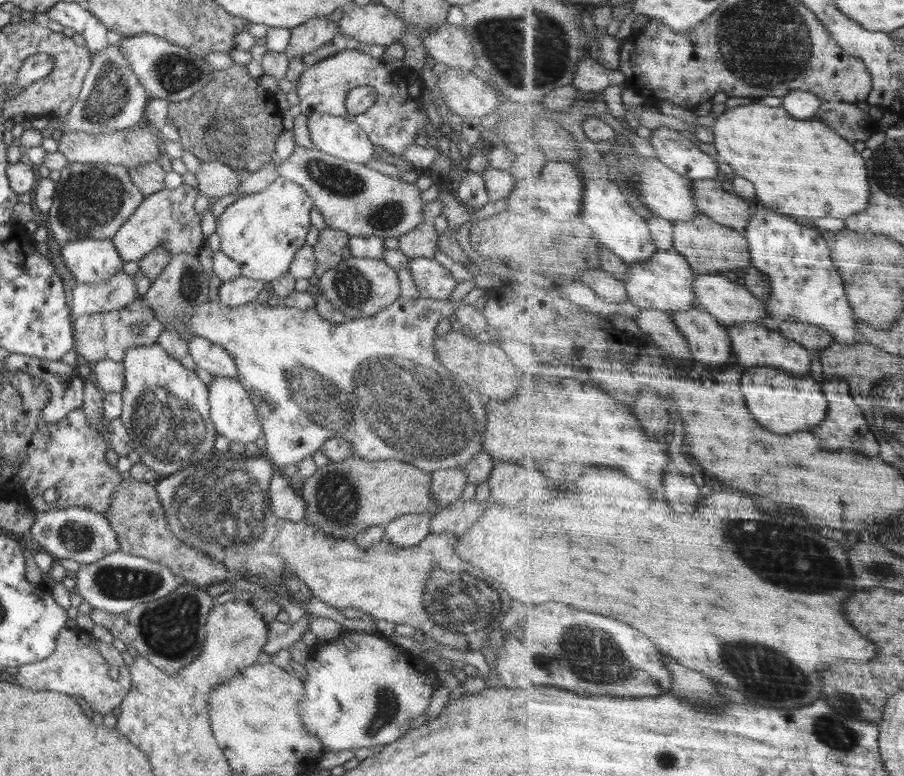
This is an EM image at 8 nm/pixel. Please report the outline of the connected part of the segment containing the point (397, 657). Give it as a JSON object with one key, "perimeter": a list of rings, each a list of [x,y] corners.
{"perimeter":[[[346,626],[343,634],[335,640],[319,640],[316,643],[312,648],[312,654],[306,659],[304,664],[304,667],[307,670],[307,676],[304,678],[303,676],[299,676],[302,678],[302,681],[304,681],[304,689],[306,689],[306,692],[304,692],[304,696],[302,696],[300,704],[298,704],[298,715],[302,717],[302,721],[304,721],[304,725],[308,727],[308,731],[312,731],[314,735],[320,737],[323,752],[338,752],[339,750],[354,751],[361,749],[364,746],[372,749],[374,748],[374,745],[390,744],[409,730],[410,722],[414,718],[427,712],[427,708],[430,706],[432,694],[440,682],[439,670],[435,666],[424,664],[419,657],[417,660],[420,665],[412,666],[412,658],[413,655],[408,653],[400,654],[400,652],[394,650],[394,645],[391,645],[391,642],[386,640],[386,638],[378,638],[378,634],[376,633],[366,634],[363,632],[357,632],[356,628],[351,626]]]}

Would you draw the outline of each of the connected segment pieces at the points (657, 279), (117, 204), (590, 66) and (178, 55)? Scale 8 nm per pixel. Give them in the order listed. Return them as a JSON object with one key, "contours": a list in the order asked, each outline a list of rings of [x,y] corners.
{"contours":[[[[676,249],[659,250],[652,260],[630,265],[630,272],[626,276],[625,283],[630,300],[642,307],[644,311],[646,309],[694,310],[700,307],[698,306],[698,294],[694,289],[698,275],[698,272],[692,269],[685,254]]],[[[71,163],[61,170],[60,180],[56,182],[52,206],[47,214],[49,232],[61,247],[70,240],[82,238],[112,239],[144,198],[124,166]]],[[[587,57],[577,72],[573,89],[594,93],[606,90],[610,84],[626,84],[627,76],[621,68],[608,69],[595,58]]],[[[154,35],[119,36],[118,45],[128,57],[134,73],[146,90],[149,98],[164,98],[170,102],[188,100],[192,94],[210,84],[214,68],[204,59],[183,46],[168,42]]]]}

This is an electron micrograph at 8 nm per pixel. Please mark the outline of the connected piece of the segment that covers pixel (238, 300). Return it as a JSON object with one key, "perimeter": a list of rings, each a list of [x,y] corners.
{"perimeter":[[[240,276],[232,282],[222,282],[218,289],[219,302],[222,302],[224,306],[230,306],[230,308],[244,306],[248,302],[256,301],[256,297],[266,284],[262,280],[254,280],[244,276]]]}

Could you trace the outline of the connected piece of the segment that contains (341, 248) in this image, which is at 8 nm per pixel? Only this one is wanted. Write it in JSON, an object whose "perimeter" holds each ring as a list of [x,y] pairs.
{"perimeter":[[[328,227],[319,232],[317,243],[313,246],[317,262],[315,276],[322,276],[330,268],[352,257],[348,242],[350,235],[342,230]]]}

